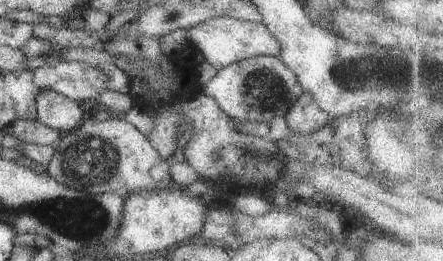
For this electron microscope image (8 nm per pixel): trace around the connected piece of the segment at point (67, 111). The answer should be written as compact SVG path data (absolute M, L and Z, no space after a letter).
M51 89L36 94L36 111L37 120L53 130L57 128L61 134L68 133L83 121L83 110L79 103Z

